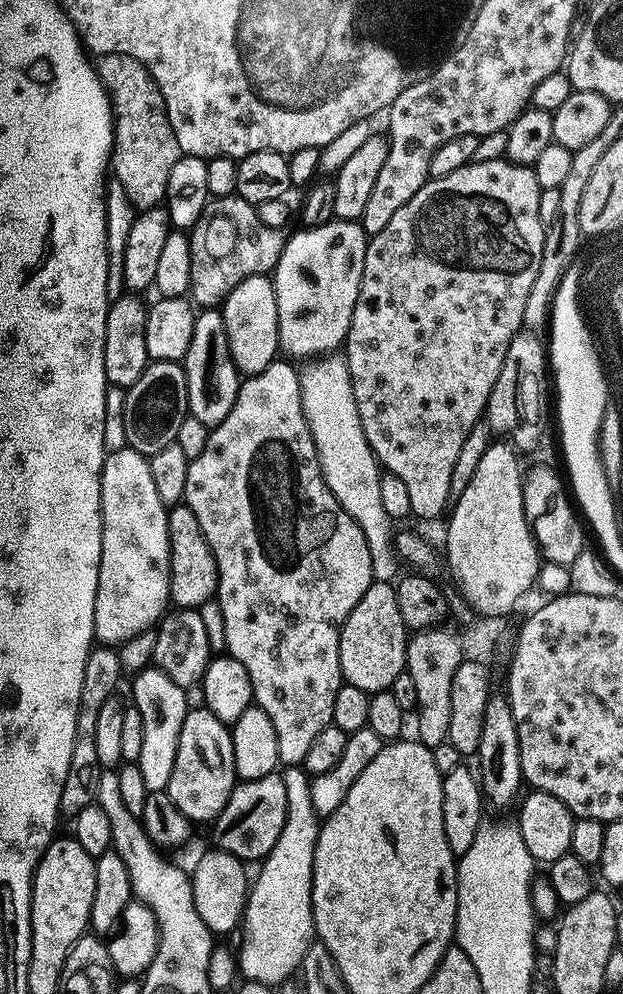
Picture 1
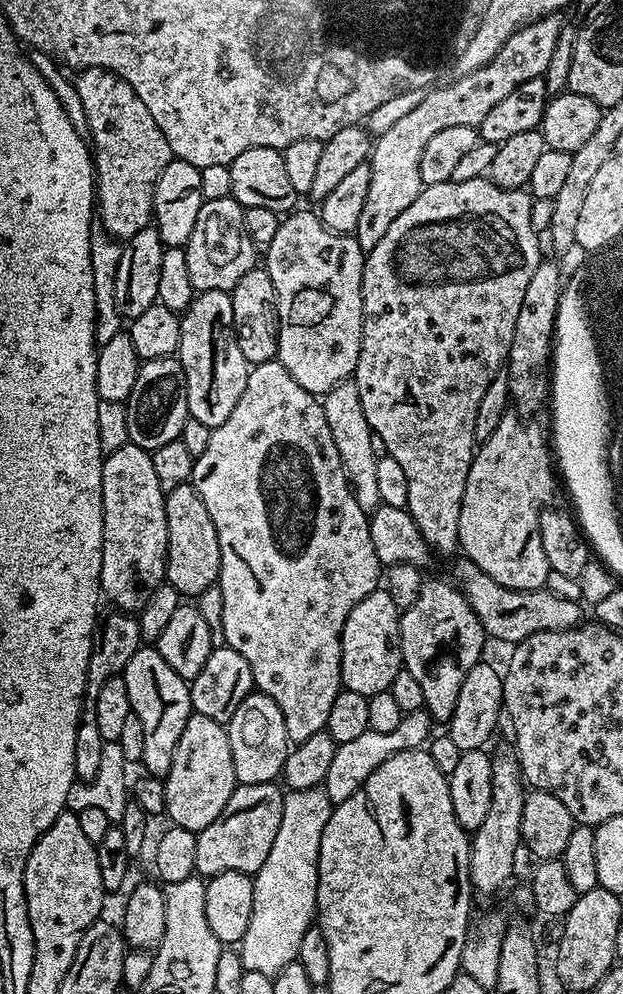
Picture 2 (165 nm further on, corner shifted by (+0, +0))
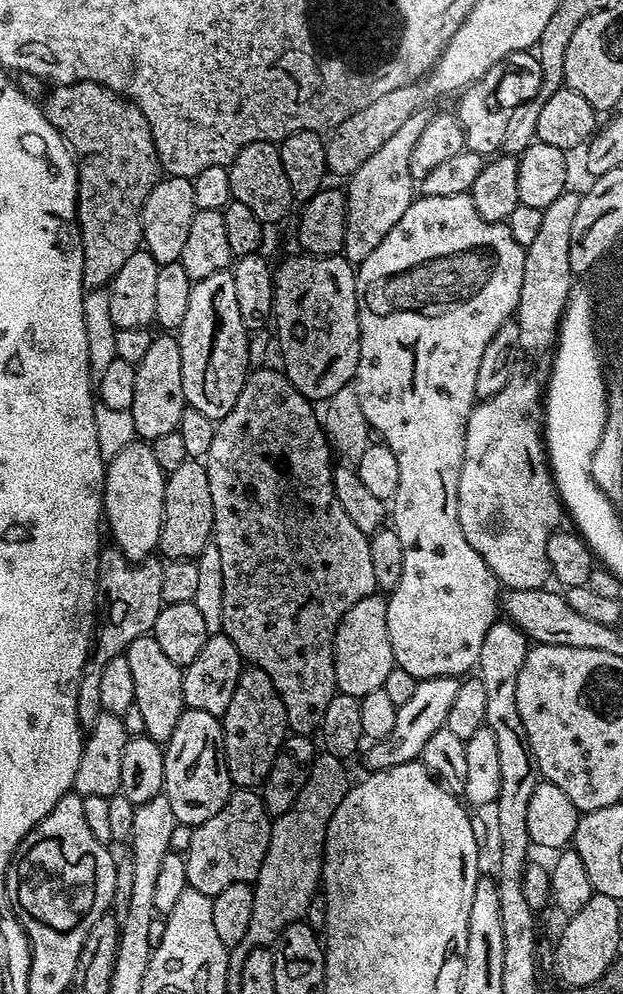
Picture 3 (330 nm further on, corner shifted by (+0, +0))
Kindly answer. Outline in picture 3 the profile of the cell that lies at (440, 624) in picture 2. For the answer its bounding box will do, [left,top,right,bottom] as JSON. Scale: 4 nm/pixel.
[354,195,524,680]

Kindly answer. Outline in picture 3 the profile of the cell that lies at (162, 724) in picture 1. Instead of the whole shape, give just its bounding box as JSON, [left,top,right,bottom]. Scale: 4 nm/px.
[126,634,186,745]

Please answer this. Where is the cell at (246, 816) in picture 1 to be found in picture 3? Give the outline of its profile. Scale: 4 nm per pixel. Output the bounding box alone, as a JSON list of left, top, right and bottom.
[183,788,273,897]

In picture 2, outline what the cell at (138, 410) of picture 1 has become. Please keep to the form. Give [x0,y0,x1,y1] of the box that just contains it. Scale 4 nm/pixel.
[125,356,190,453]

